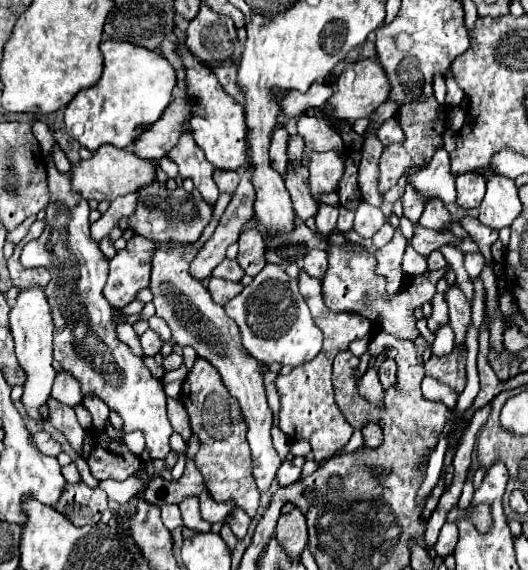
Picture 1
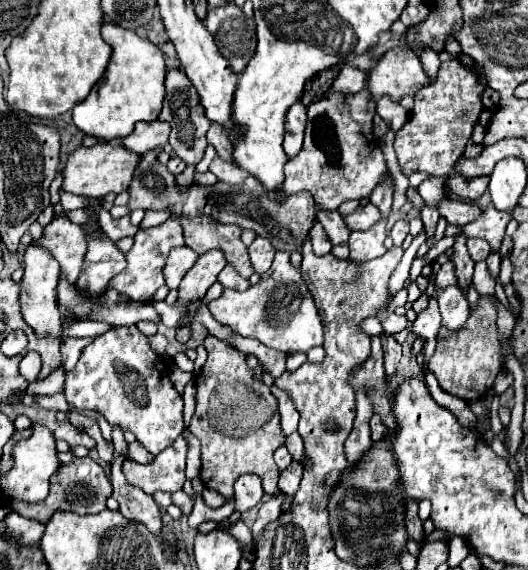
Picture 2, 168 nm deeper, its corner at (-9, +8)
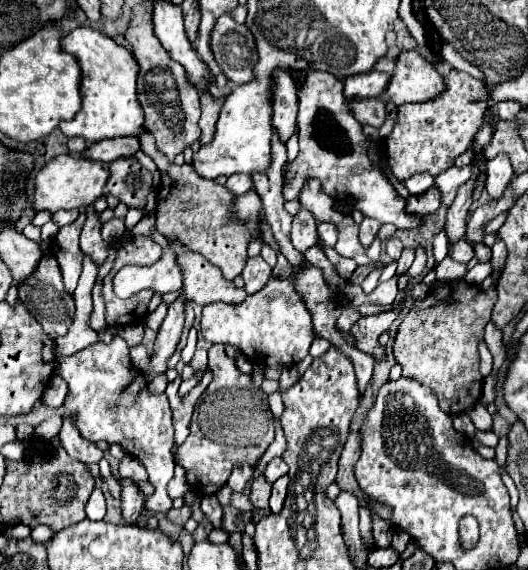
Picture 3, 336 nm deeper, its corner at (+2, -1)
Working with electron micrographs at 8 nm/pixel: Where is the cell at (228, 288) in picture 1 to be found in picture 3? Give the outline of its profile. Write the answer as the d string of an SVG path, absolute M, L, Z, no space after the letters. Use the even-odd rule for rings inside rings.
M167 238L167 242L175 252L177 266L183 272L183 292L189 300L197 304L241 304L247 298L243 288L237 288L231 280L225 280L221 270L201 254L185 248L177 238Z

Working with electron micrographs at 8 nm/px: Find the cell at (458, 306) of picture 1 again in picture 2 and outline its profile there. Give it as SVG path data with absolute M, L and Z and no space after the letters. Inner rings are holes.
M456 237L454 243L454 255L452 255L452 263L456 267L456 277L458 277L458 287L466 293L468 287L472 285L472 273L474 273L474 263L472 257L466 251L466 237Z

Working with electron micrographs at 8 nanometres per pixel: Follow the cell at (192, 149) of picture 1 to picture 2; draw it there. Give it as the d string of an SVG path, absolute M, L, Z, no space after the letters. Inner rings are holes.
M168 69L168 73L166 73L166 97L164 97L164 107L160 111L160 119L168 121L172 125L172 133L170 133L172 151L180 159L184 159L186 165L198 163L204 157L204 151L208 145L206 131L210 129L210 123L204 117L204 109L200 107L196 89L192 87L190 79L180 69Z

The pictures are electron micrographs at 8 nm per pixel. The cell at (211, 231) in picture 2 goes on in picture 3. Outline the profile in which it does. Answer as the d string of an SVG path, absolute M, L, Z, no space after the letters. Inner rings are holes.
M143 132L139 136L139 142L141 142L141 150L155 160L161 172L157 210L155 210L157 230L163 236L177 236L187 248L193 248L195 252L209 258L211 264L221 268L225 278L233 280L235 276L239 276L241 270L245 268L245 260L249 258L247 246L253 240L253 234L245 226L245 222L235 218L233 200L237 196L213 180L201 180L201 176L193 172L191 164L177 166L171 160L167 160L167 156L163 156L157 150L155 140L149 132Z

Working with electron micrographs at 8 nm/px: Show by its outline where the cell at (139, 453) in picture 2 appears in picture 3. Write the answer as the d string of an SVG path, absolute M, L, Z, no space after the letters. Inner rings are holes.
M127 454L127 456L121 460L119 472L121 472L125 478L131 478L133 482L137 482L137 484L141 486L141 490L143 490L145 496L151 496L151 494L153 494L155 488L153 488L153 484L151 484L149 478L147 478L147 470L145 470L145 466L143 466L135 456Z

